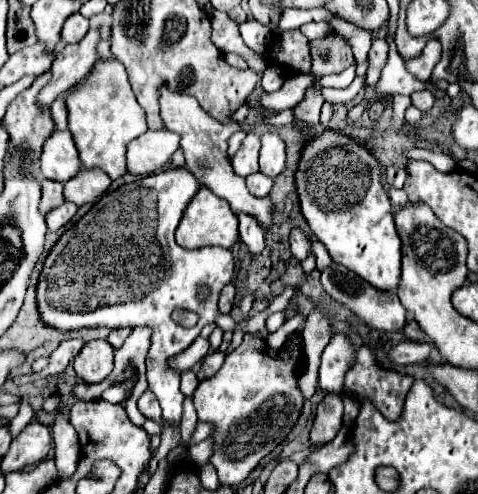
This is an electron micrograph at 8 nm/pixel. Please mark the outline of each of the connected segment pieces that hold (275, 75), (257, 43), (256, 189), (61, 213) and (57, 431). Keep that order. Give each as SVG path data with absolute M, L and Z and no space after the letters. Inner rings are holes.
M268 66L266 68L266 72L262 74L264 78L262 78L262 86L264 86L264 90L266 92L276 92L276 90L280 90L282 88L282 84L284 84L284 76L280 74L280 72L284 72L280 66Z
M254 19L240 24L239 30L245 44L256 54L264 52L267 38L272 35L266 26Z
M260 172L246 176L246 186L248 186L250 194L254 194L254 196L260 196L260 198L270 194L270 188L272 188L272 184L274 184L274 180L272 180L272 178L268 178L268 176L264 176L264 174L260 174Z
M64 202L62 206L50 210L50 212L46 214L48 230L58 230L58 228L62 228L64 224L68 224L70 218L76 214L76 210L78 210L78 206L76 206L76 204L70 204L70 202Z
M58 412L58 418L52 426L52 440L54 440L54 454L56 454L56 468L60 478L68 478L74 474L78 460L80 460L80 446L78 436L72 428L72 424L62 418Z

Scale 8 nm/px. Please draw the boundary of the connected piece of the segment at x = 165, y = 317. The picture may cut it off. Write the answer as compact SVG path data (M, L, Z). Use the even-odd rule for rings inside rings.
M170 168L104 194L100 202L96 202L76 224L72 224L58 238L58 242L44 260L36 286L36 306L42 324L62 334L82 328L138 328L138 326L150 328L152 338L146 356L148 388L156 394L162 406L162 418L174 424L180 422L184 394L180 392L180 372L170 368L170 360L176 354L184 352L196 340L196 336L206 324L212 324L216 320L218 294L222 286L232 280L234 274L234 258L229 249L206 246L187 250L178 246L174 240L174 230L182 218L182 212L198 188L200 182L194 178L190 170ZM200 286L208 288L206 298L198 296ZM174 308L196 312L198 314L196 326L184 328L174 324L170 318Z

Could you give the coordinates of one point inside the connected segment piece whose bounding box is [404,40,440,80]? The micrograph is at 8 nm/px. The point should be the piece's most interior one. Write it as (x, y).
(420, 66)

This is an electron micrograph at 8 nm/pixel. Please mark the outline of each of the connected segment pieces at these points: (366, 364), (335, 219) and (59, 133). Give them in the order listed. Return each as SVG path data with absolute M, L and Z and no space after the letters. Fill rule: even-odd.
M362 346L356 364L346 372L344 388L356 398L372 402L388 420L396 420L412 382L414 378L410 376L378 368L370 348Z
M322 132L302 152L296 188L302 214L334 262L350 268L374 288L396 292L400 282L400 238L380 180L380 164L348 136Z
M54 130L44 146L42 146L42 160L40 160L42 176L48 180L66 182L80 170L78 150L68 130Z

